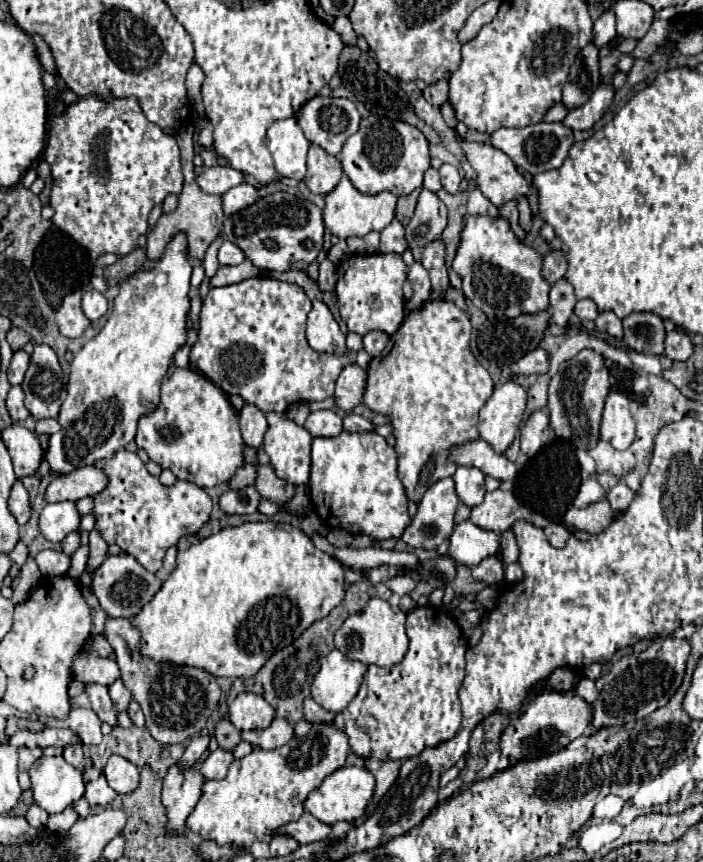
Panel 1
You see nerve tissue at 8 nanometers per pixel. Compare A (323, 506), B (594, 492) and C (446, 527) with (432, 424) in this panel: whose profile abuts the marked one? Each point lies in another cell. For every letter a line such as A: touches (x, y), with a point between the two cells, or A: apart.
A: touches (397, 473)
B: apart
C: touches (432, 485)

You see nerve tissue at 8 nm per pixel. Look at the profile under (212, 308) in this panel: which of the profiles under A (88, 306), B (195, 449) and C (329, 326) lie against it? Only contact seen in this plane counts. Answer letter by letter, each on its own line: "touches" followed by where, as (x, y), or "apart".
A: apart
B: touches (210, 380)
C: touches (307, 339)

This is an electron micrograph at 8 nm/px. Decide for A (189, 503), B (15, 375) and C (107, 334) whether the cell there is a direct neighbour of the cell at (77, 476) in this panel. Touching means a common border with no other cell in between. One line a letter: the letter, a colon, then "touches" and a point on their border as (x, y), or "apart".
A: touches (105, 479)
B: apart
C: touches (73, 469)

